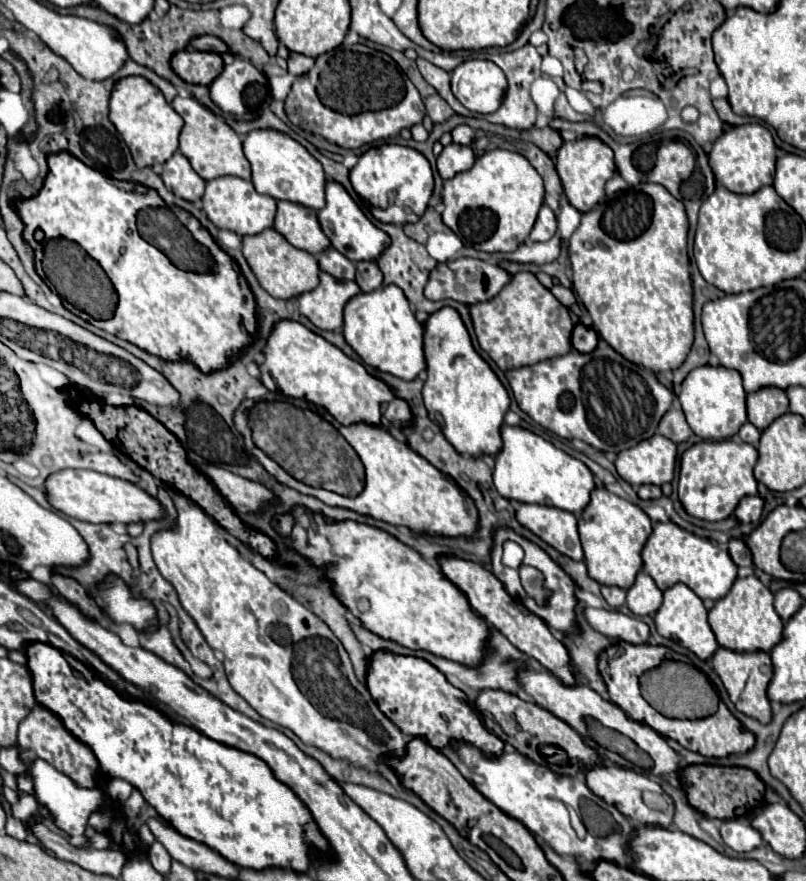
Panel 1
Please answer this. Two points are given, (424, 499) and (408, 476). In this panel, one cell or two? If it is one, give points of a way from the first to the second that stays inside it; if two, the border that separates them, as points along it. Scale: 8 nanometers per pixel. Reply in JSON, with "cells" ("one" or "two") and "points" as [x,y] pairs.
{"cells":"one","points":[[414,489]]}

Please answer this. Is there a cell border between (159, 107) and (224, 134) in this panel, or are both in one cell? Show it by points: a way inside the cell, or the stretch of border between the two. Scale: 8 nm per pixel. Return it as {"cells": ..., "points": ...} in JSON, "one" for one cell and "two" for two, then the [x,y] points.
{"cells":"two","points":[[170,103],[173,110],[184,120],[183,129],[178,137],[178,151]]}

